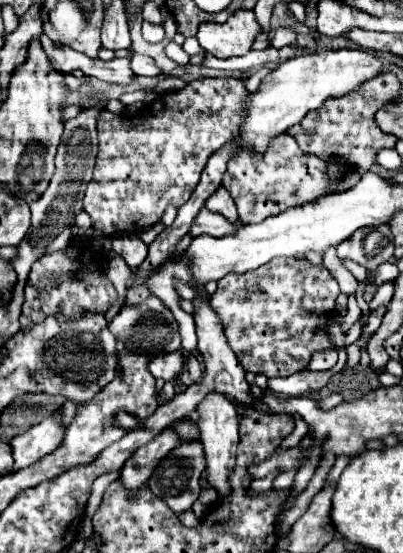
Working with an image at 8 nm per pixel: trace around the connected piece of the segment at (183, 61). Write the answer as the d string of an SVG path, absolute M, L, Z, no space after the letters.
M173 41L167 44L165 53L168 58L180 66L185 66L189 63L190 56L183 50L182 46Z

